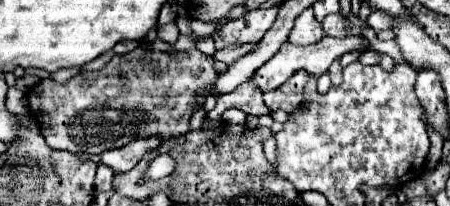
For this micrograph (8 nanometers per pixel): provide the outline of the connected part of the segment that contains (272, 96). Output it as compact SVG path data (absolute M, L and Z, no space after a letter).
M295 72L281 88L275 88L273 92L263 92L263 102L269 110L285 110L293 112L297 104L301 104L303 84L307 80L307 72Z

